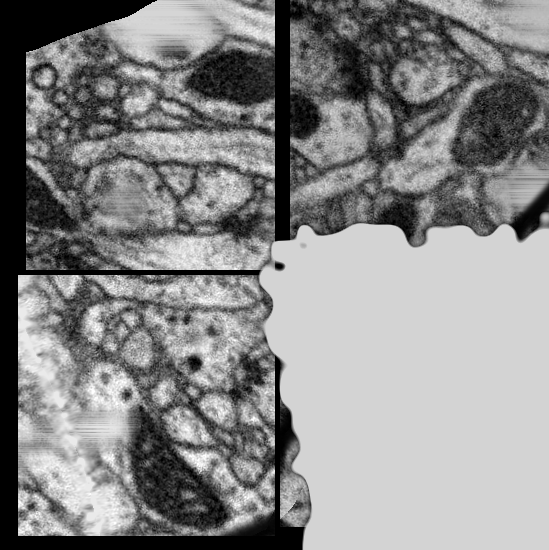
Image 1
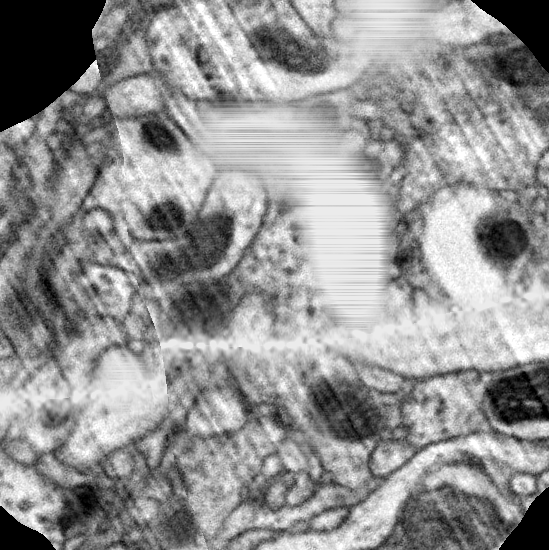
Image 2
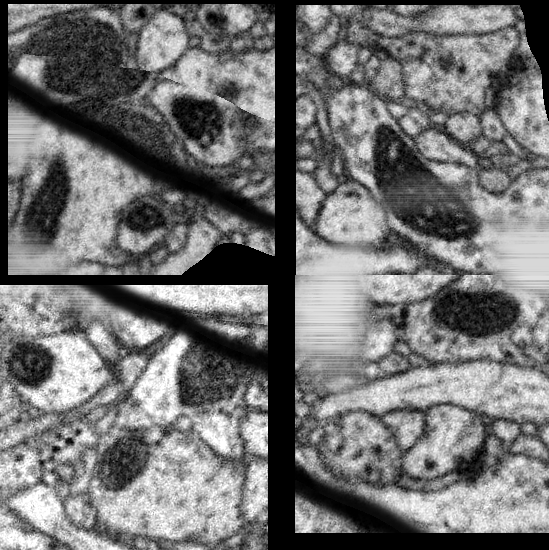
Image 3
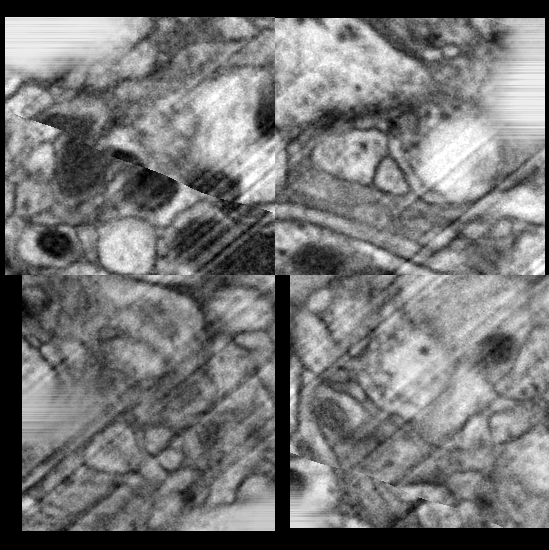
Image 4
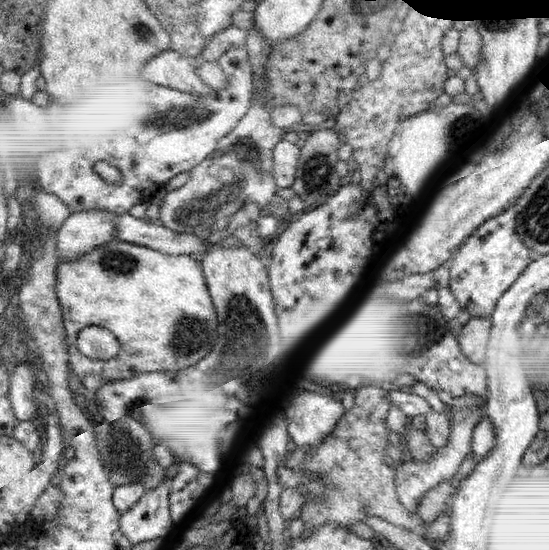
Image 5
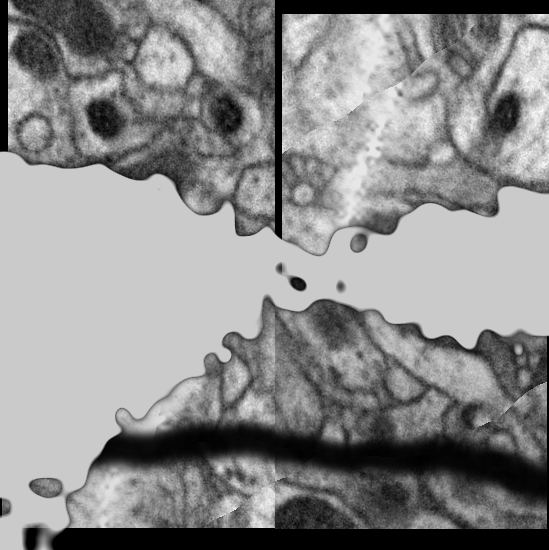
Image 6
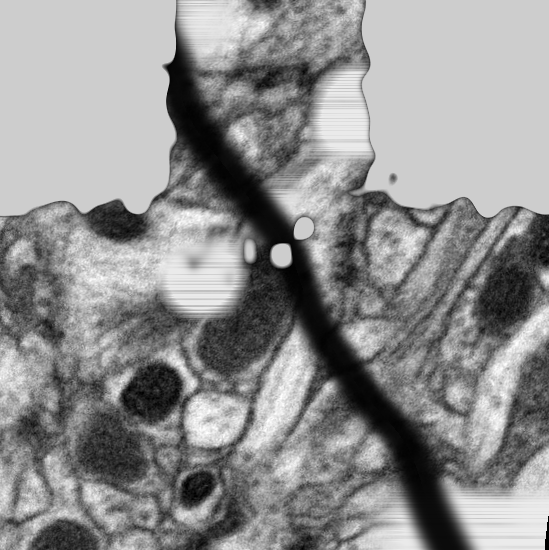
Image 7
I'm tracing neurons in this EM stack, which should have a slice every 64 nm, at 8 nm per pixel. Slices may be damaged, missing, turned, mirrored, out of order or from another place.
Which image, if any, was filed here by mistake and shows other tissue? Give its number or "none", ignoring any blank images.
none

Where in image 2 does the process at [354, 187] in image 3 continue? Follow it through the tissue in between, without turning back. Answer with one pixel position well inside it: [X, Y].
[254, 323]

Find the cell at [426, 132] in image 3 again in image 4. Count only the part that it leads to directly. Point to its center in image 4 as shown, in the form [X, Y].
[137, 360]

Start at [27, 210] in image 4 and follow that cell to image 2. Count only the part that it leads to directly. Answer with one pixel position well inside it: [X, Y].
[76, 356]

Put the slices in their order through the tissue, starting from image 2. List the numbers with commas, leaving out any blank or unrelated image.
2, 5, 6, 4, 7, 1, 3

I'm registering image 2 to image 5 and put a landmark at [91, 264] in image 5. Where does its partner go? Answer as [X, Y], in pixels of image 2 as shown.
[136, 121]

